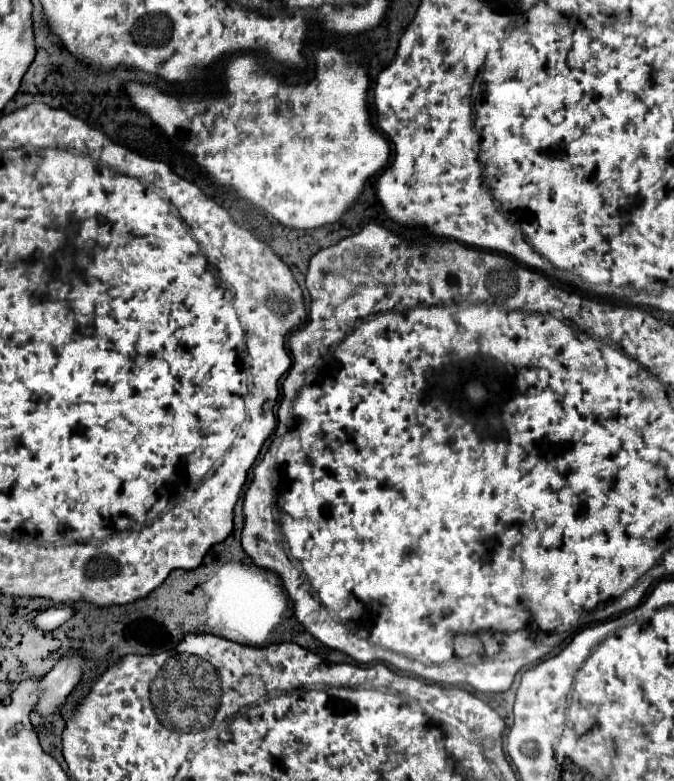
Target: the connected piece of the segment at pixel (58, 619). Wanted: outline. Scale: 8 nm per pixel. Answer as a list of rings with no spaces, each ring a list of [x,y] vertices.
[[[53,607],[53,609],[47,609],[47,611],[41,611],[33,625],[41,631],[53,631],[57,627],[61,627],[69,617],[73,615],[73,609],[71,607]]]

